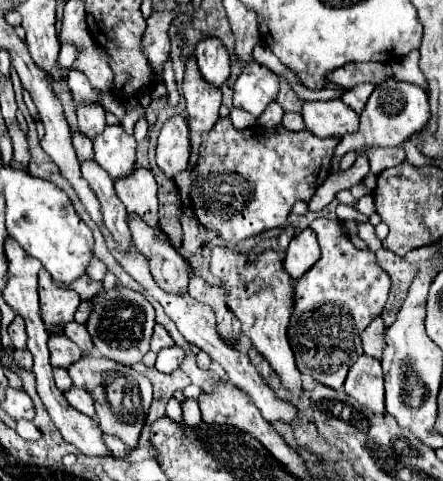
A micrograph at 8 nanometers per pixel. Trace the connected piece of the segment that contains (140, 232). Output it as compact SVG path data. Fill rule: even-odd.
M130 216L130 232L136 248L148 258L156 284L164 292L186 294L190 276L186 264L182 264L182 256L174 250L174 246L168 240L158 240L154 232L146 228L146 224L136 220L136 216Z

